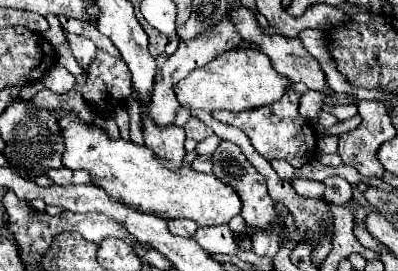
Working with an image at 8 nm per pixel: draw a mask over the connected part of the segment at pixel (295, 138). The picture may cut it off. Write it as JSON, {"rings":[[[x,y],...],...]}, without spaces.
{"rings":[[[287,91],[279,101],[267,105],[267,107],[257,107],[241,113],[233,111],[213,111],[213,117],[223,123],[231,123],[239,129],[243,129],[257,149],[265,159],[285,159],[293,167],[301,167],[303,163],[311,161],[317,151],[317,137],[315,131],[309,127],[309,123],[299,115],[299,93],[297,91]]]}

